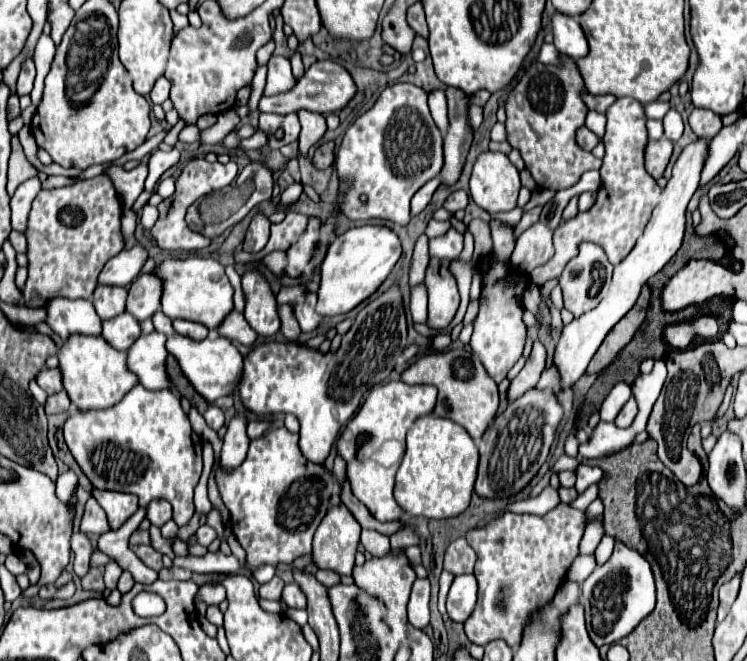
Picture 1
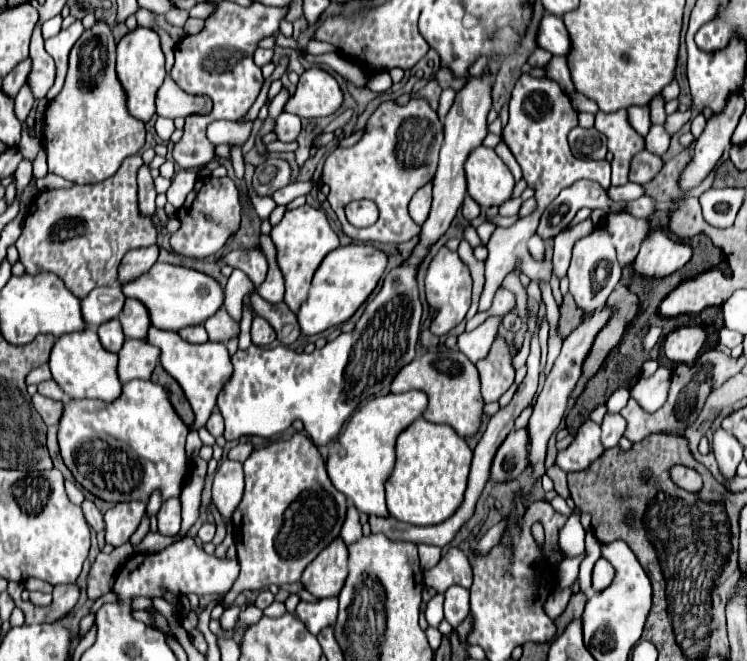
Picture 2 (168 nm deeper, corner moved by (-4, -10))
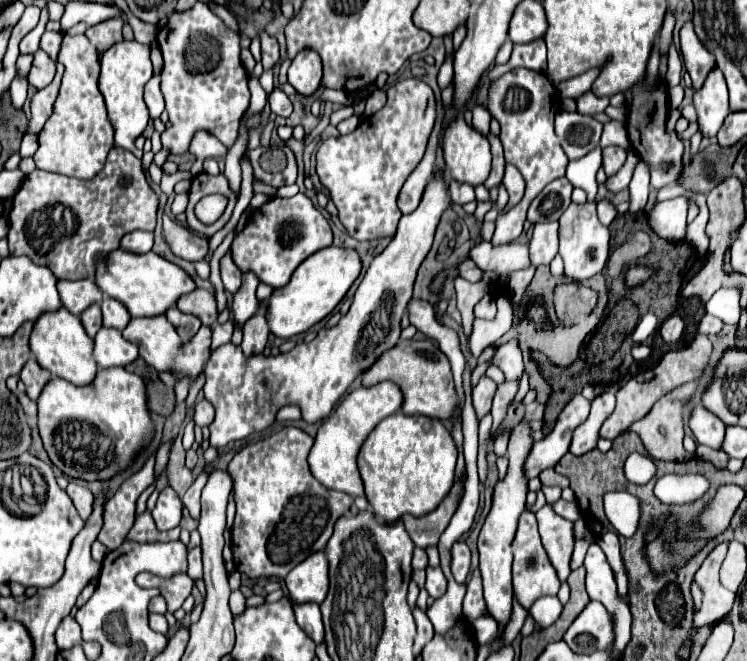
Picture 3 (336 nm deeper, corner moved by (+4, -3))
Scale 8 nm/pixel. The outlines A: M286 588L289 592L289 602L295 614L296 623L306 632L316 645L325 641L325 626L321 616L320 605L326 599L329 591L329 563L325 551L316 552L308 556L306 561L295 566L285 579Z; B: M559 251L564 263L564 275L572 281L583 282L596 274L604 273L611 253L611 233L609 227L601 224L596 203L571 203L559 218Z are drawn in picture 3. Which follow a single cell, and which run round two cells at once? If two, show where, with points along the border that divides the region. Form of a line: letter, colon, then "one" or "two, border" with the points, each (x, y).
A: two, border (289, 598), (296, 602), (315, 602), (318, 604)
B: one

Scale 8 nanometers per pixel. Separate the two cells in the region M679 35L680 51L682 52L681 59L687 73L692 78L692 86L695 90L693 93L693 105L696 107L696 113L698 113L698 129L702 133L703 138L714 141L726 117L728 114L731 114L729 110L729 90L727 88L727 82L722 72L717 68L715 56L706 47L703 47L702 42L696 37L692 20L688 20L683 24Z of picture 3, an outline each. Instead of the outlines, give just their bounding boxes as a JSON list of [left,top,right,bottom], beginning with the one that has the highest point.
[[680,20,717,90],[693,68,729,140]]

